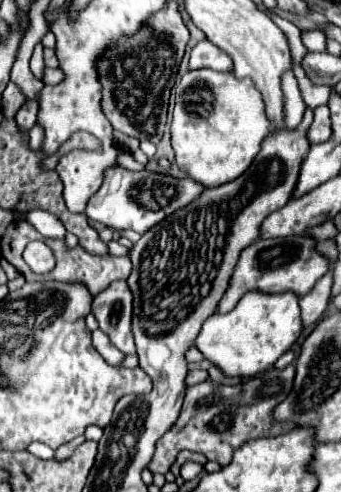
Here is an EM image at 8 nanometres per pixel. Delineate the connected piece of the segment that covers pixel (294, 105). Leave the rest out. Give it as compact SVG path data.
M291 71L283 75L283 91L285 91L285 121L291 123L291 127L297 127L301 123L306 105L300 90L297 90L297 79Z

